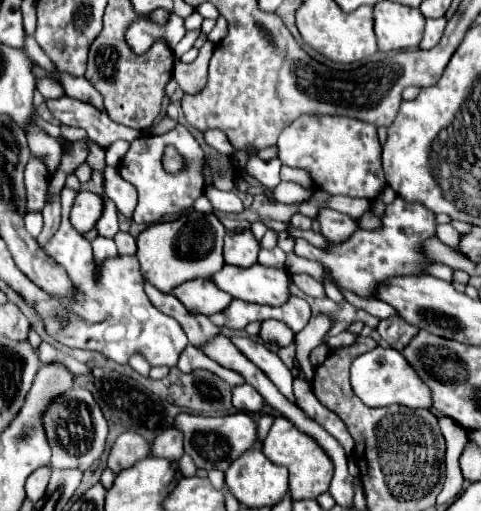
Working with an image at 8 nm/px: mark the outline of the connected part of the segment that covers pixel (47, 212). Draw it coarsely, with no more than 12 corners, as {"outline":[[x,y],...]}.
{"outline":[[53,196],[43,208],[45,226],[37,238],[45,244],[59,228],[61,198]]}

